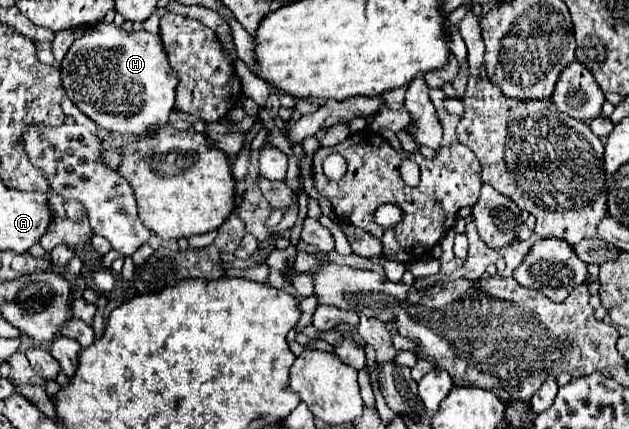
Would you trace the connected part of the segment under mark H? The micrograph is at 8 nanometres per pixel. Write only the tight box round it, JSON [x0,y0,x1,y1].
[61,22,177,134]

